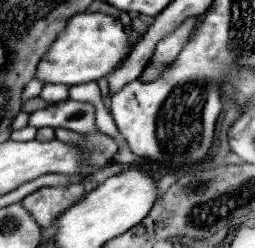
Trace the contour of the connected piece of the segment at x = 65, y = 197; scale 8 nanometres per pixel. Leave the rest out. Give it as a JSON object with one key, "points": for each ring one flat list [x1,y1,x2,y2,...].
{"points":[[74,182,68,188,40,188,22,200,22,206,40,222,54,222,64,210,84,196,84,184]]}

